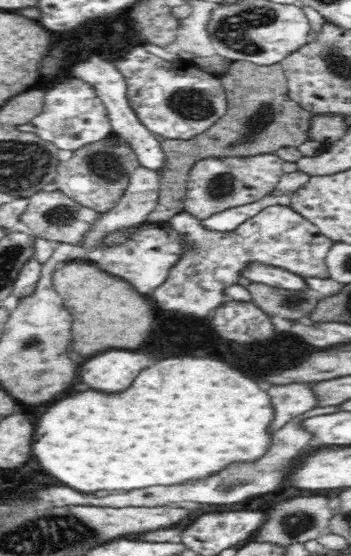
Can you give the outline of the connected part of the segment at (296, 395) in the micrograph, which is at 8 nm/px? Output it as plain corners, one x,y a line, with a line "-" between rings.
286,385
286,387
270,387
268,389
272,407
274,407
274,421
266,427
266,433
278,431
294,417
304,414
304,411
315,407
313,393
308,385

